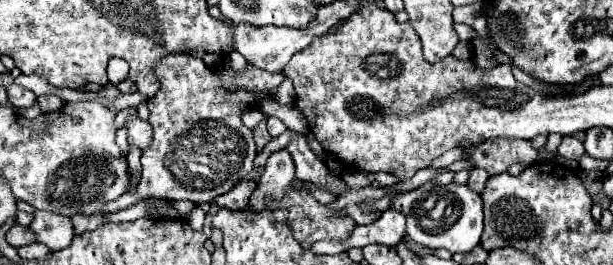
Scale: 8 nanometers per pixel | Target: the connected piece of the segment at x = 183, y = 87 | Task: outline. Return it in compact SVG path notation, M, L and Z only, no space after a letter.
M191 54L165 56L155 66L155 74L161 88L147 102L151 110L149 124L155 136L153 146L141 156L141 182L135 196L127 196L129 200L115 200L105 210L129 208L151 196L201 204L229 192L253 170L253 160L257 156L253 132L241 122L243 108L273 98L275 88L285 78L283 74L267 74L255 66L247 66L231 80L227 74L209 68L201 58L193 58Z

